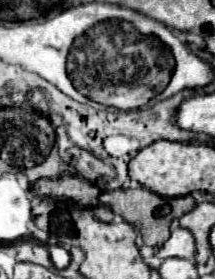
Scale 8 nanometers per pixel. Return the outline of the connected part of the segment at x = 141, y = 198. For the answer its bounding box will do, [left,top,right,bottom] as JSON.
[100,187,196,247]

